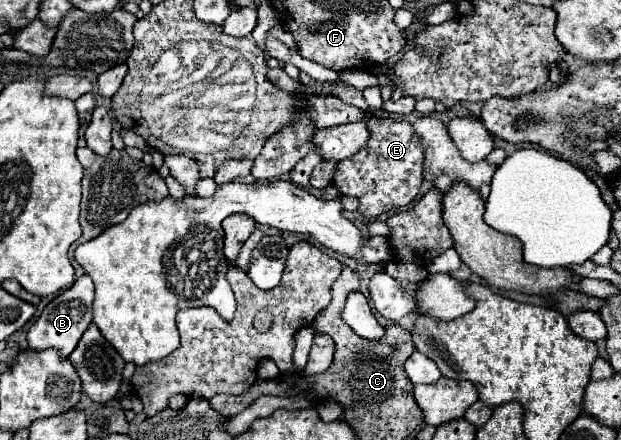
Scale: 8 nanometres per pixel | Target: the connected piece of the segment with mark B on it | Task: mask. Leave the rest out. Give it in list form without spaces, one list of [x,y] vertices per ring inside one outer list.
[[[84,274],[42,310],[42,316],[38,316],[36,322],[28,330],[28,348],[32,352],[56,348],[60,356],[68,358],[74,352],[76,344],[80,342],[84,330],[92,322],[92,300],[94,300],[94,282],[88,274]]]

